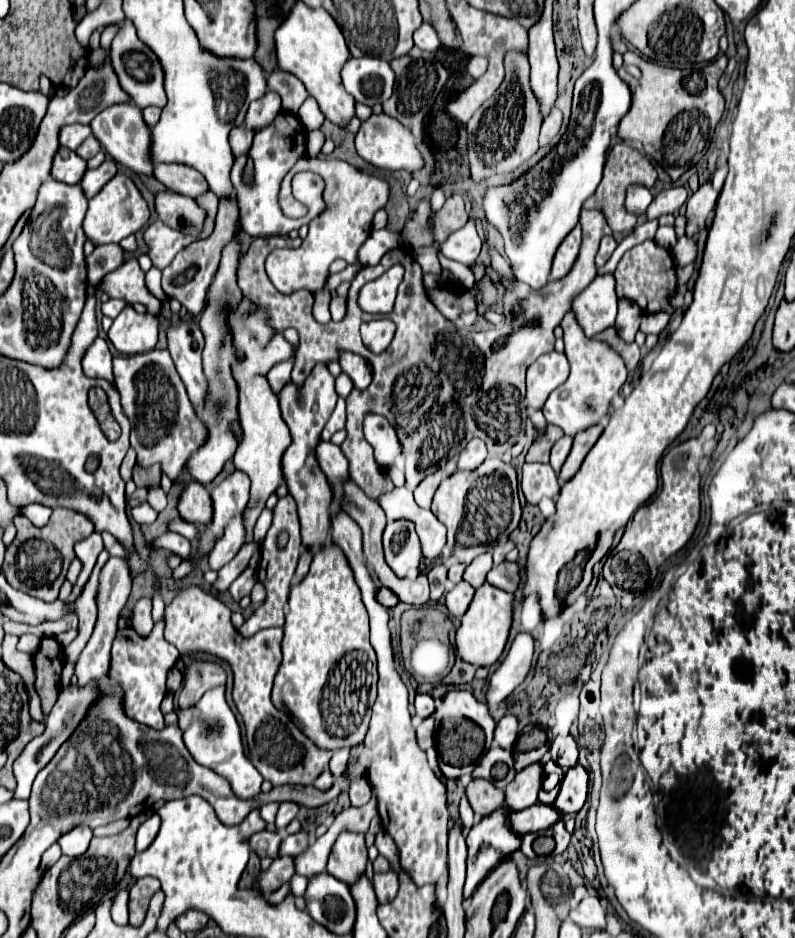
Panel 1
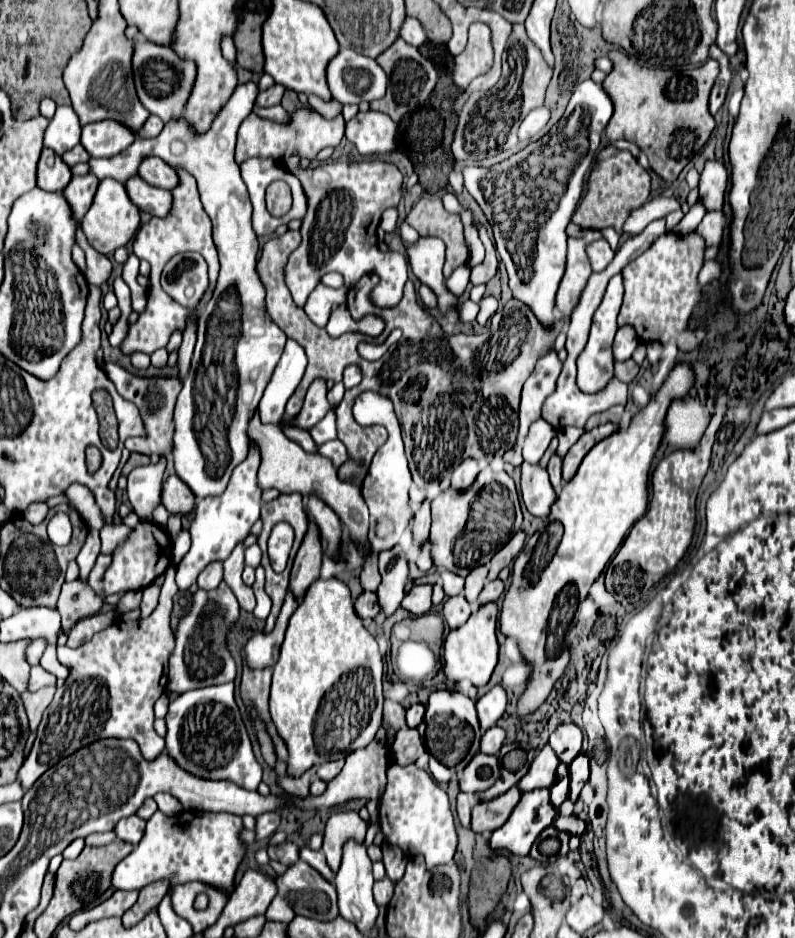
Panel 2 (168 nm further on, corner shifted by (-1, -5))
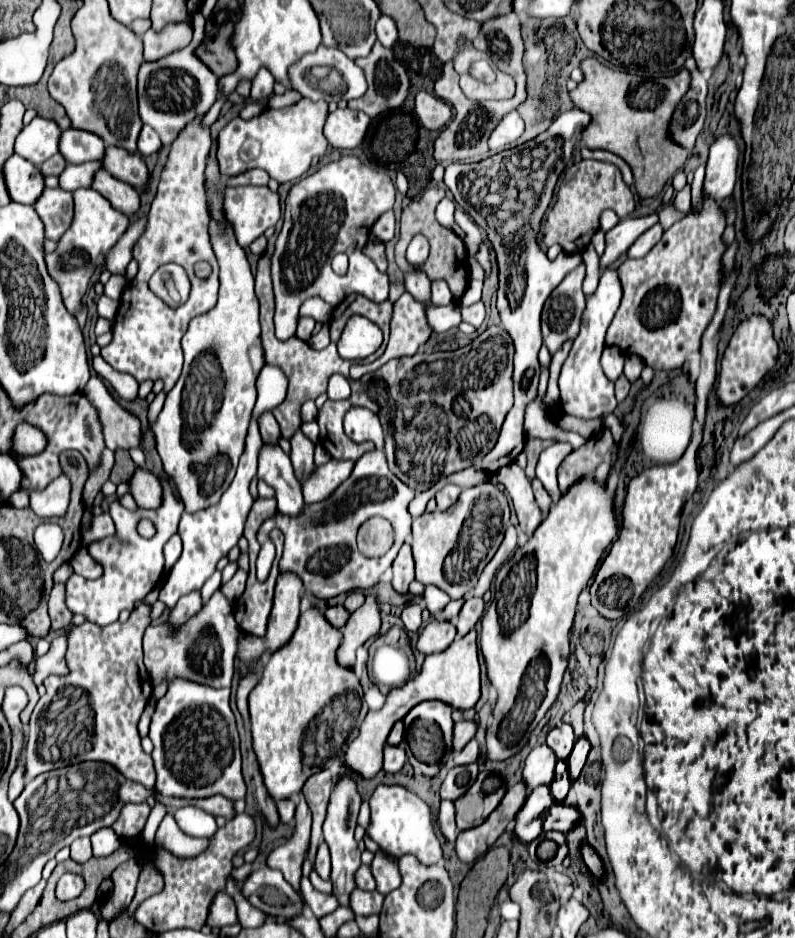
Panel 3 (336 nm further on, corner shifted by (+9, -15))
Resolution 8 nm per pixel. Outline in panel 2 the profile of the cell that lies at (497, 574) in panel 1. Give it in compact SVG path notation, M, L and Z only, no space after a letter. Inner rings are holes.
M499 578L493 580L493 582L487 582L485 588L483 588L481 594L479 594L479 604L485 606L485 604L489 604L489 602L497 602L499 596L503 594L503 590L505 590L505 584L503 584Z

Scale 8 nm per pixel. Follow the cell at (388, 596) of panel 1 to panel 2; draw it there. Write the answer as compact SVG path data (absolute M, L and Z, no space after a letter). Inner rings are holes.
M363 592L357 600L355 600L355 614L363 616L363 620L367 618L375 618L379 614L379 606L377 606L377 596L373 592Z

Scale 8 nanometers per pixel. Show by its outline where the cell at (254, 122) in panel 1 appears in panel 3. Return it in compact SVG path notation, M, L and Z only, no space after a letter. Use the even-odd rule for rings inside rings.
M261 68L251 84L253 84L251 96L249 96L251 102L267 102L269 96L273 96L273 84L275 84L275 80L273 80L269 70Z

